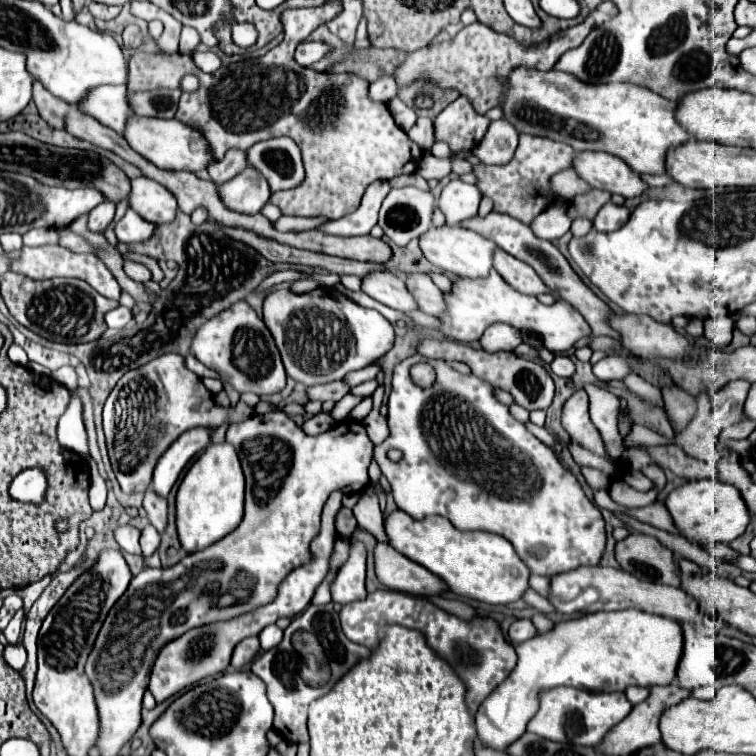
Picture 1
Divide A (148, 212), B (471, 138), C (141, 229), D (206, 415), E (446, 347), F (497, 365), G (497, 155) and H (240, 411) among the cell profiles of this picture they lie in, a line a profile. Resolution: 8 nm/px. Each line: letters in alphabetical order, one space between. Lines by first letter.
A
B
C
D H
E F
G

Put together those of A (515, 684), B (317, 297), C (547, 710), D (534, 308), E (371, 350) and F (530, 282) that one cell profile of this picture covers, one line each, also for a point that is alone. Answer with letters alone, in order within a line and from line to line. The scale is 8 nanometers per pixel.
A
B E
C
D
F

